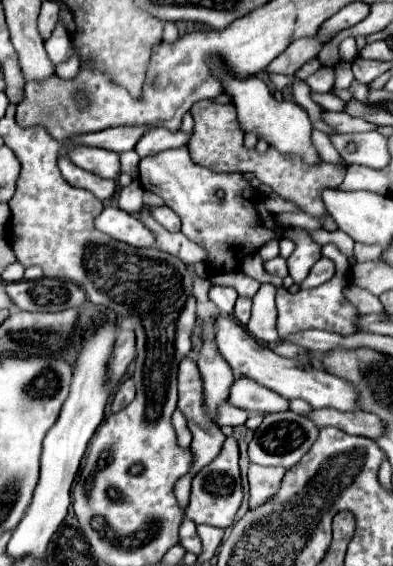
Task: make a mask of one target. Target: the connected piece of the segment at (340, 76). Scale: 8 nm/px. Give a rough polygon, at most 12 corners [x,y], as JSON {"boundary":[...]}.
{"boundary":[[351,63],[335,67],[334,89],[348,89],[355,79]]}

